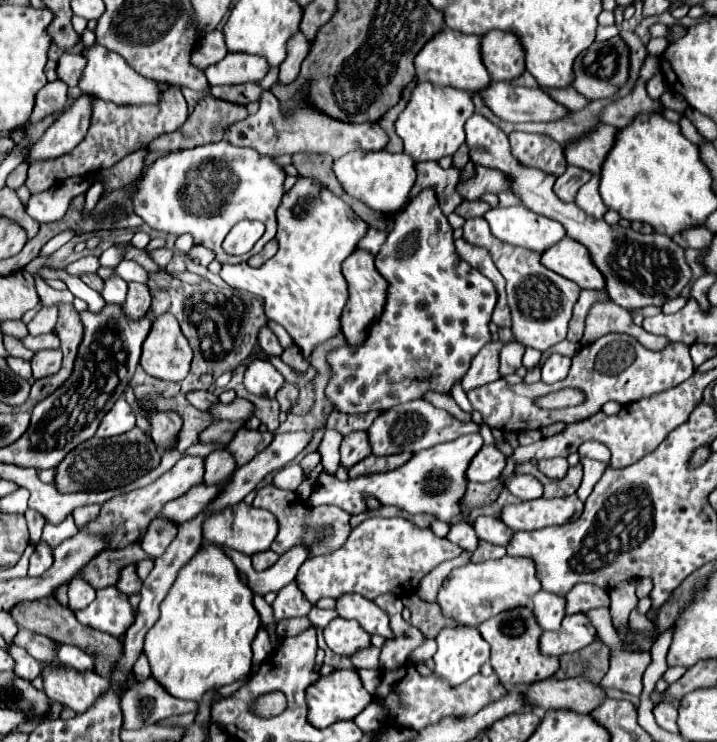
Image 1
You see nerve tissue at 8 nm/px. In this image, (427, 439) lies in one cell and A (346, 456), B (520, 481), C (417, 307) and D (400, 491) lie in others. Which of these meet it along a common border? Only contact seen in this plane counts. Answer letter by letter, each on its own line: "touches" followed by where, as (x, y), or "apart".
A: touches (369, 440)
B: apart
C: touches (400, 403)
D: touches (445, 441)

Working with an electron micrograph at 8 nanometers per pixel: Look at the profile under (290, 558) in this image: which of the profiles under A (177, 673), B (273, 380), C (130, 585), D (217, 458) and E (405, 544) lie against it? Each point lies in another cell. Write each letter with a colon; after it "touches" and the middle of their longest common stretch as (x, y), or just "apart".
A: touches (231, 559)
B: apart
C: apart
D: apart
E: touches (299, 567)

